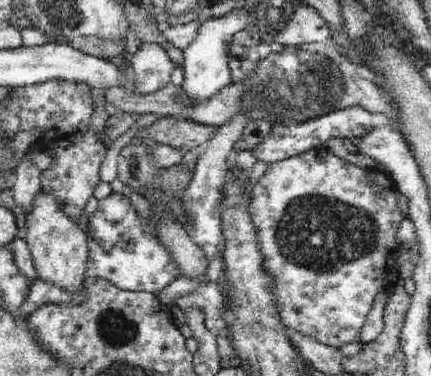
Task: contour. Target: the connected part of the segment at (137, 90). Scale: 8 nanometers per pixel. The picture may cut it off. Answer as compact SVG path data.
M156 44L144 46L131 57L133 67L130 91L140 97L154 94L170 83L175 67L166 51Z

